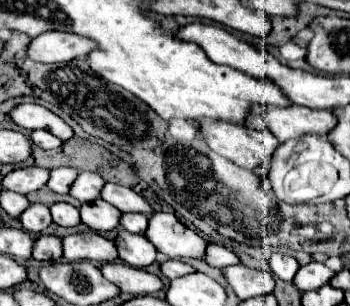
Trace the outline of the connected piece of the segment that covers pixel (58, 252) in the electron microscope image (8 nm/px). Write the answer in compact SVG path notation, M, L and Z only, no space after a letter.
M40 235L34 247L34 259L38 261L58 261L62 259L62 241L52 235Z

